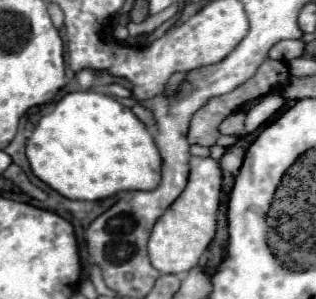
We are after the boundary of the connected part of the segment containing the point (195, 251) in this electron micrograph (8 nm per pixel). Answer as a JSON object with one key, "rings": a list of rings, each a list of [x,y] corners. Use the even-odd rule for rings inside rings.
{"rings":[[[191,157],[191,173],[185,191],[175,199],[175,203],[157,219],[149,237],[149,259],[151,265],[161,273],[187,273],[193,269],[211,239],[215,237],[215,215],[219,207],[221,193],[221,169],[211,157]]]}

